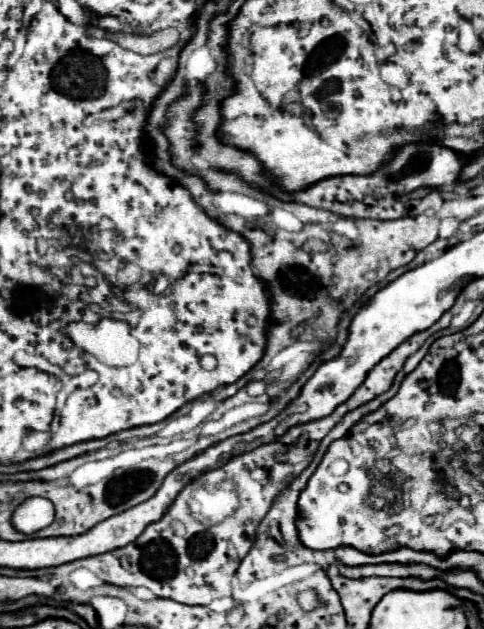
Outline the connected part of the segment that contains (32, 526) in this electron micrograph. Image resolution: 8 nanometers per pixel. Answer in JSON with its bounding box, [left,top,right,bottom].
[12,498,54,534]

